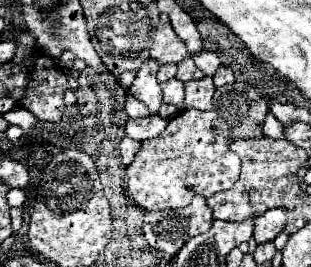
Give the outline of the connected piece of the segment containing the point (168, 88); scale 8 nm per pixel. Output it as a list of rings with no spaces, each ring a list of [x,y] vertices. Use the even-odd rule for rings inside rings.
[[[173,78],[169,82],[163,82],[161,88],[163,88],[163,102],[175,104],[175,106],[181,108],[181,102],[183,102],[183,82]]]

